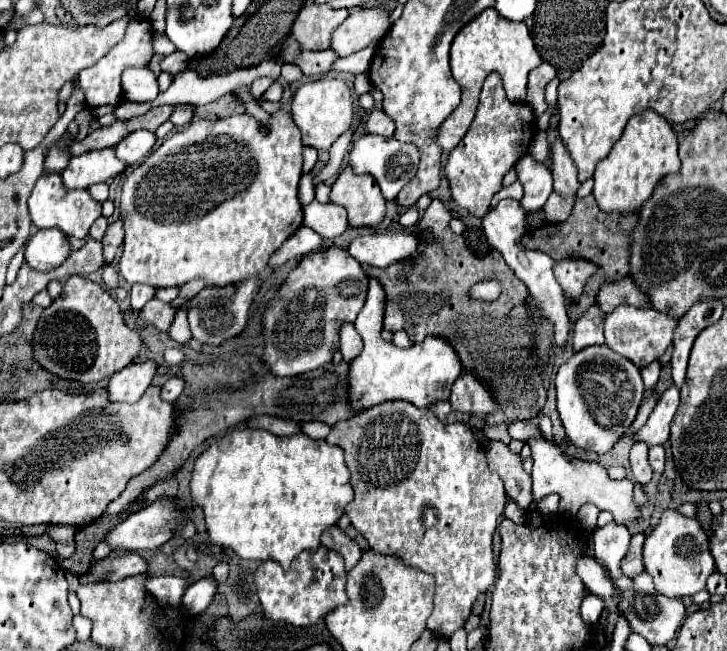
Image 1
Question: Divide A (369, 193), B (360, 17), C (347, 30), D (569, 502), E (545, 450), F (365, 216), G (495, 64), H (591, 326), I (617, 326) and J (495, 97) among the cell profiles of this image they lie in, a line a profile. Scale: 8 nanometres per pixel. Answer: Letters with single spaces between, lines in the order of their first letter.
A F
B C
D E
G
H
I
J

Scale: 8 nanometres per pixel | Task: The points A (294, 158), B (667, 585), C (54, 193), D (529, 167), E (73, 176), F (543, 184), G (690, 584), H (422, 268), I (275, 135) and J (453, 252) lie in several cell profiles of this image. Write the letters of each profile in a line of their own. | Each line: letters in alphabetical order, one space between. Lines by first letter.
A I
B G
C
D F
E
H J

